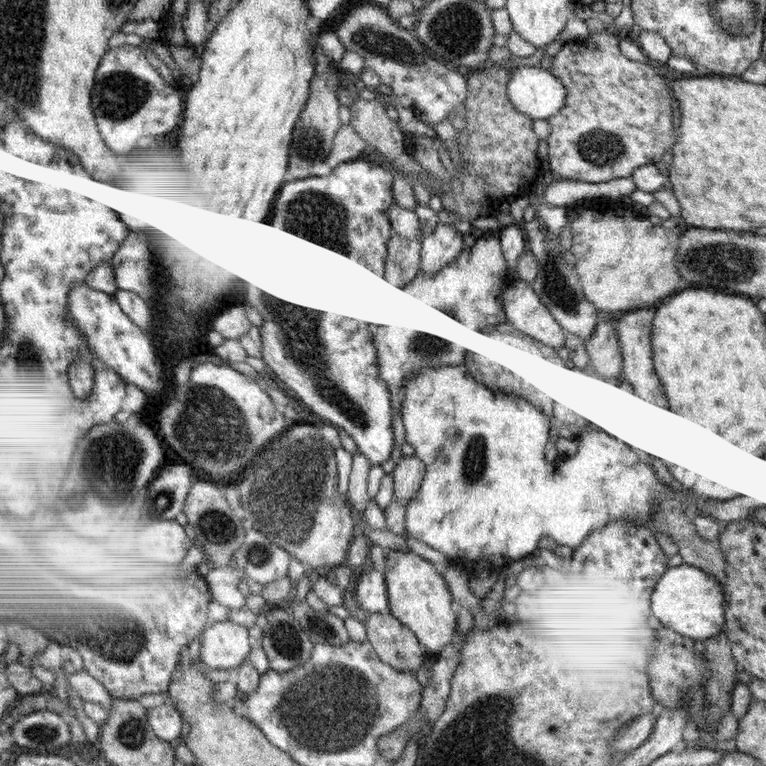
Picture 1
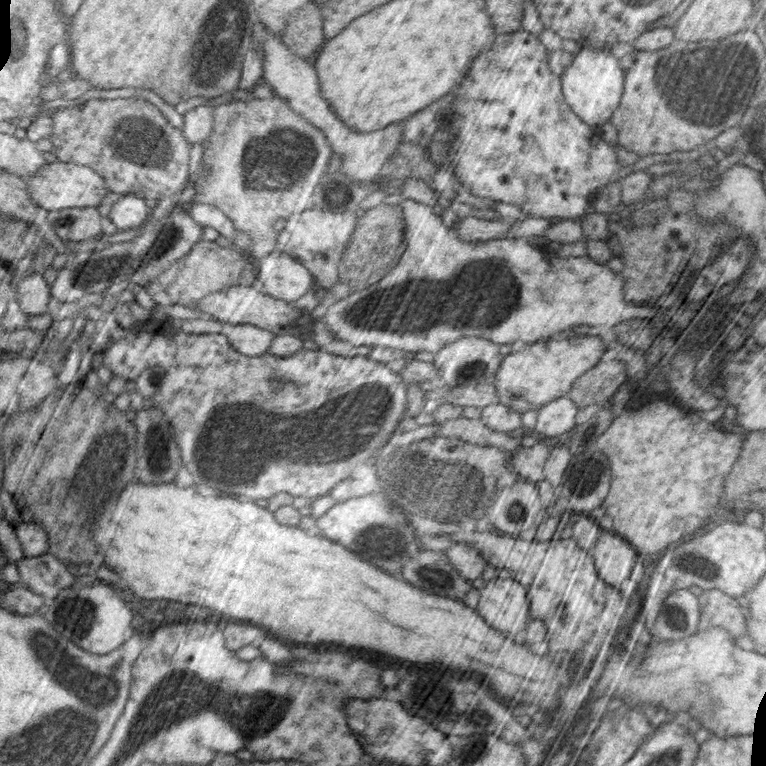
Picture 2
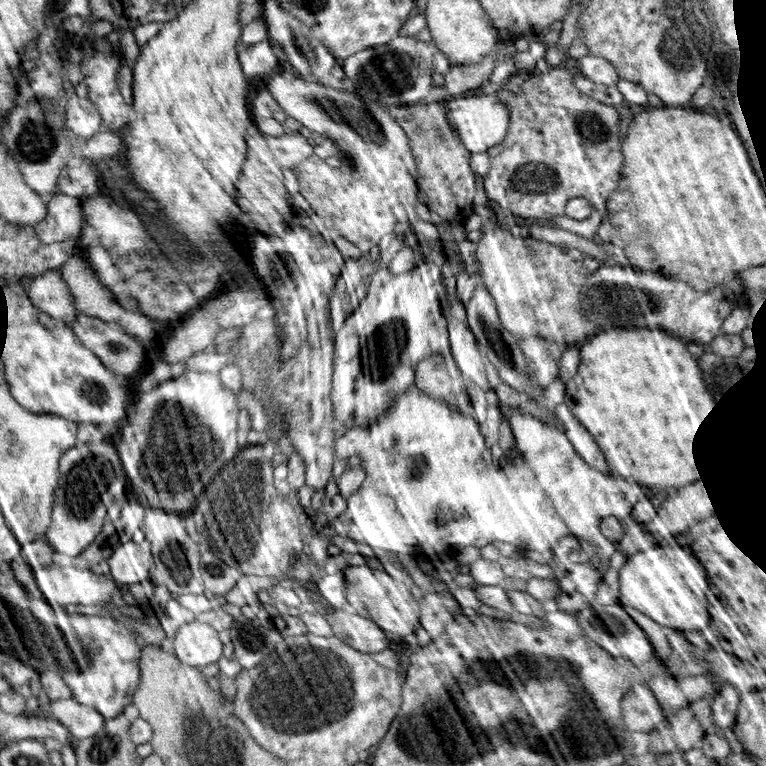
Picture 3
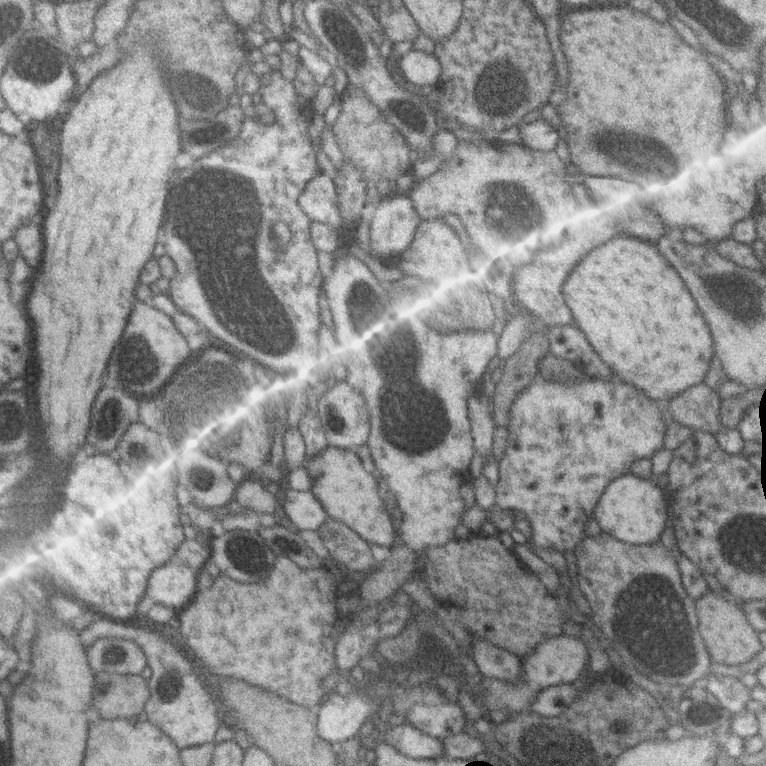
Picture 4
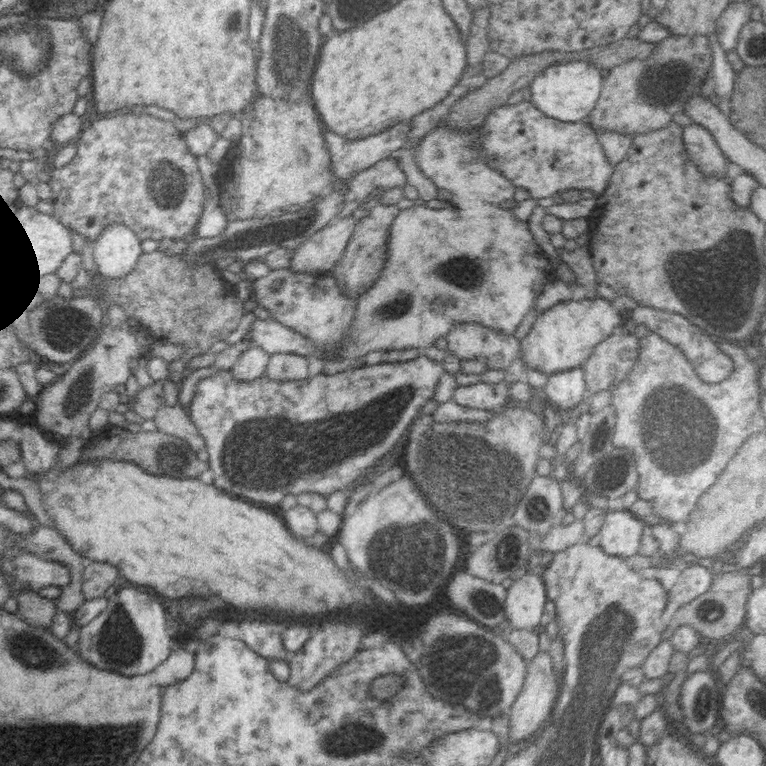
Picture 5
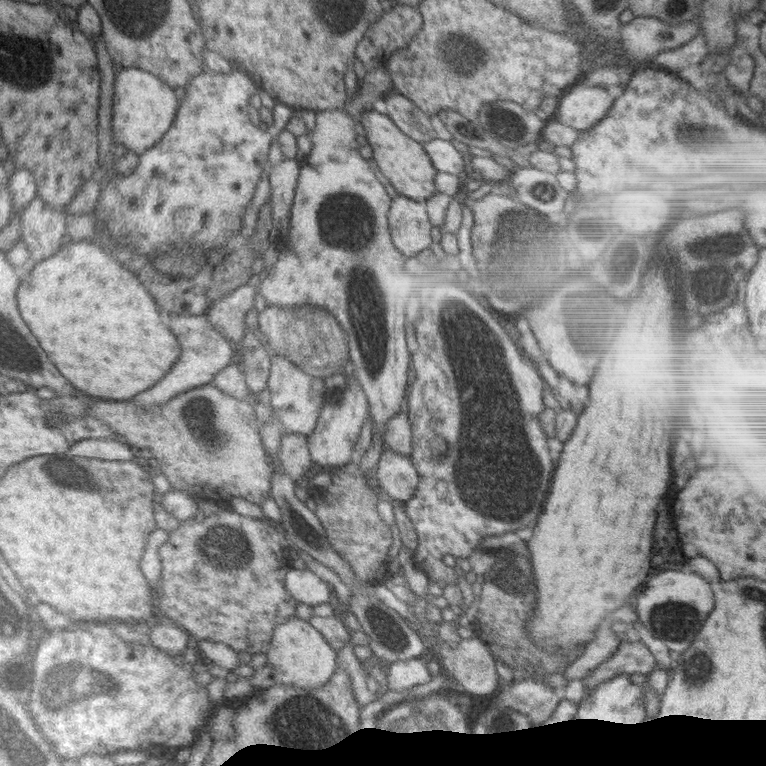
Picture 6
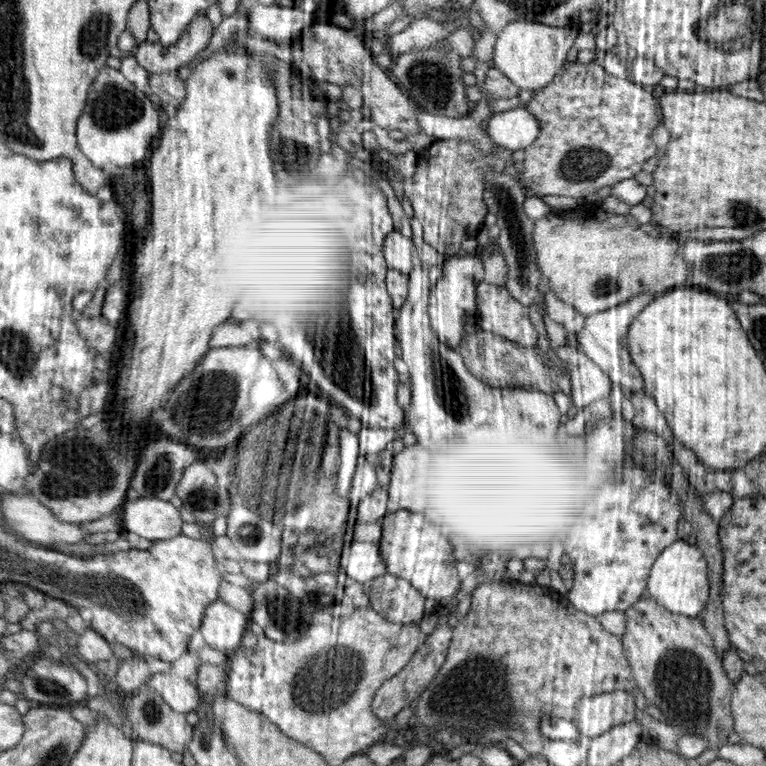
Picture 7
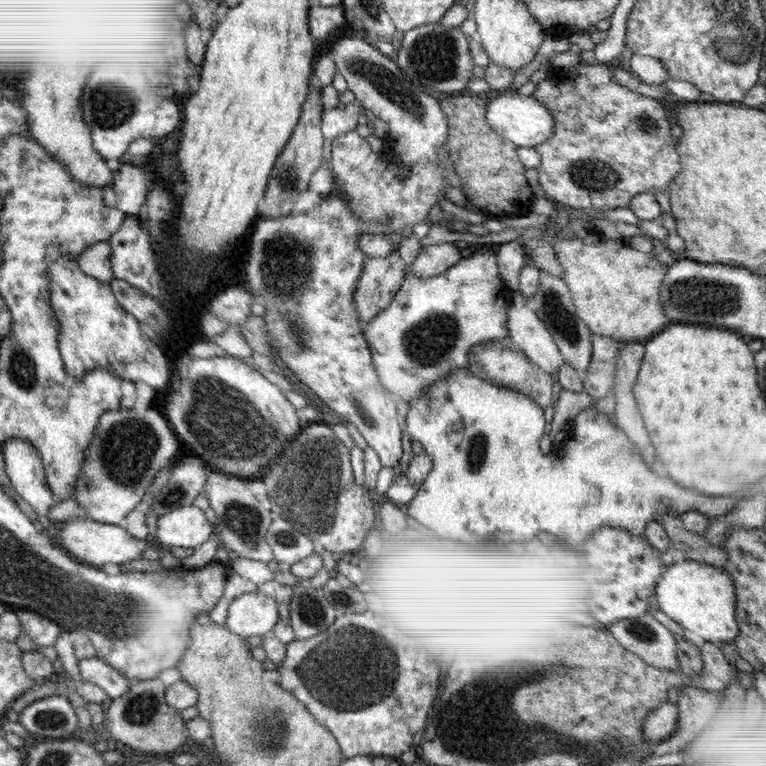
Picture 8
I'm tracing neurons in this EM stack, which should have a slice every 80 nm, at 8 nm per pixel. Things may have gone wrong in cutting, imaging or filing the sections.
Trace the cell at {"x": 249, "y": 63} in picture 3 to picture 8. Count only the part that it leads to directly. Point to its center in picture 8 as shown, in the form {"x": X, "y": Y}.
{"x": 325, "y": 22}

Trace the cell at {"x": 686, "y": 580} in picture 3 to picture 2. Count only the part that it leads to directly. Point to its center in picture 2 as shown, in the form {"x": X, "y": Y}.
{"x": 591, "y": 86}

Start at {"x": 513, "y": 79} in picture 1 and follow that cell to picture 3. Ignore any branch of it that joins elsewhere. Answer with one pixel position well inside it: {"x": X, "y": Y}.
{"x": 481, "y": 121}

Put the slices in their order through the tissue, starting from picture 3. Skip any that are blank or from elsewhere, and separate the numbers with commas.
3, 8, 1, 5, 7, 6, 4, 2

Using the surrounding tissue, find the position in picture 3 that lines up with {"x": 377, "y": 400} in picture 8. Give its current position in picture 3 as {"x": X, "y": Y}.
{"x": 322, "y": 411}

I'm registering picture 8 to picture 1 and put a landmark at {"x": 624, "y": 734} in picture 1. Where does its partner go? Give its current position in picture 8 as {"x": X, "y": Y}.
{"x": 637, "y": 725}

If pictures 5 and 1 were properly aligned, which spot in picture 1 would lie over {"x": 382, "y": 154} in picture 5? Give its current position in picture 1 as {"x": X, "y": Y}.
{"x": 626, "y": 365}

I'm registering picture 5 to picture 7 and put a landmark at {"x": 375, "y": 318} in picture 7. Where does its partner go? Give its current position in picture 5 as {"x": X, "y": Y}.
{"x": 321, "y": 391}

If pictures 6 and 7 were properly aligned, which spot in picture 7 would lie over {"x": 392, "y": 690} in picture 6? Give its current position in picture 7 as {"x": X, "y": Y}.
{"x": 428, "y": 23}

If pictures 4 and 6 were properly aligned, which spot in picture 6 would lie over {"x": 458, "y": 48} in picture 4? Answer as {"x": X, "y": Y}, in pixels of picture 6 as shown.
{"x": 274, "y": 599}

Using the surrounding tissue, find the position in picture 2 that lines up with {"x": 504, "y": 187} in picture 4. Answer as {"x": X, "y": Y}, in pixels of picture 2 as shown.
{"x": 251, "y": 160}

